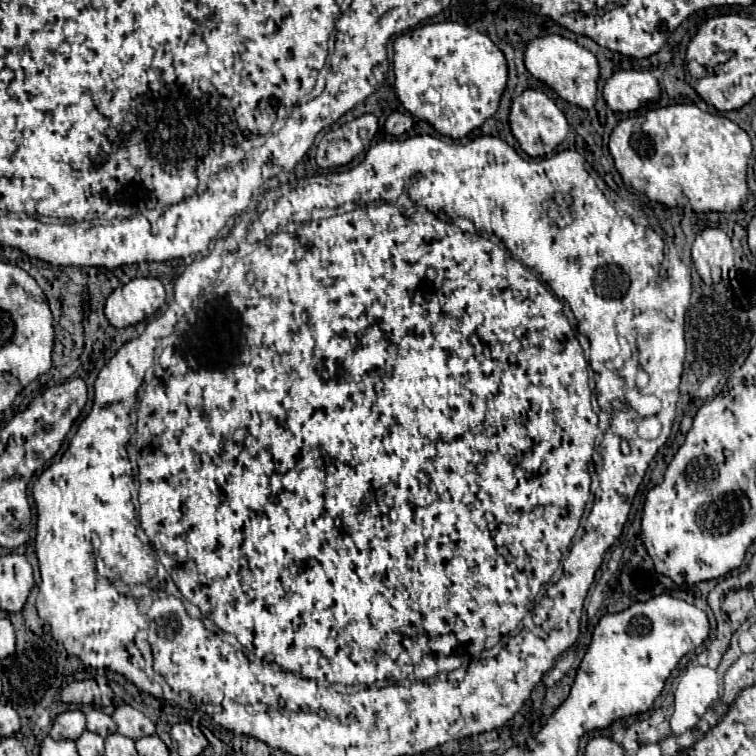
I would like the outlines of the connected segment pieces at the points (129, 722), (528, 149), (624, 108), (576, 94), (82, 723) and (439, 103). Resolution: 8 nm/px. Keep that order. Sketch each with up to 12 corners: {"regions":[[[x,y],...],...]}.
{"regions":[[[120,705],[112,713],[118,733],[140,739],[154,723],[138,709]],[[542,91],[512,101],[510,129],[530,157],[552,157],[568,135]],[[616,71],[604,101],[616,113],[660,97],[648,71]],[[562,35],[532,39],[526,69],[564,101],[594,105],[598,61]],[[80,709],[54,719],[52,739],[78,739],[86,729]],[[460,23],[394,41],[400,103],[458,139],[506,87],[502,51]]]}

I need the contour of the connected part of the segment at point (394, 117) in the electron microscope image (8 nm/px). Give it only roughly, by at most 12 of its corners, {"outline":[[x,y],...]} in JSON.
{"outline":[[392,113],[386,119],[386,133],[402,135],[412,129],[412,117]]}

